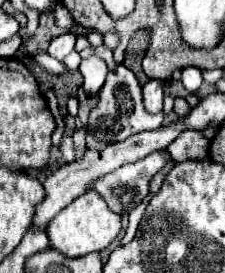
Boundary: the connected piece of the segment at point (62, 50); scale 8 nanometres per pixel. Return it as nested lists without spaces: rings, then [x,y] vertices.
[[[63,33],[51,41],[47,53],[51,57],[55,57],[57,61],[63,61],[75,49],[75,41],[77,41],[77,37],[73,33]]]

